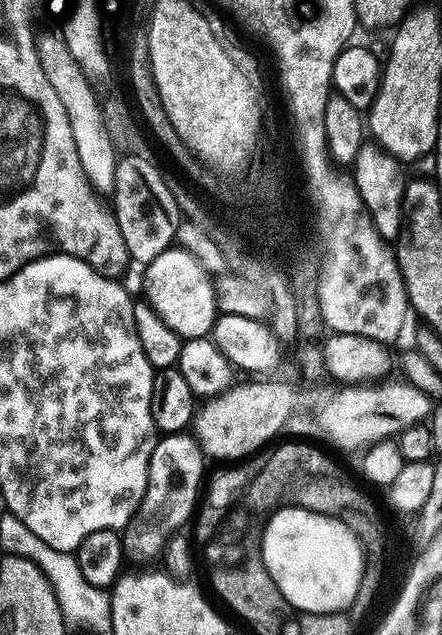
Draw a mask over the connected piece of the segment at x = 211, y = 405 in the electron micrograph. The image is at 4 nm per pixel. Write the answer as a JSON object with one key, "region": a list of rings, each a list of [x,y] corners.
{"region":[[[281,381],[250,382],[247,386],[231,384],[203,402],[206,403],[203,406],[201,403],[193,411],[192,437],[207,459],[219,458],[219,463],[230,464],[248,458],[261,451],[261,446],[269,438],[274,438],[283,431],[279,422],[282,422],[283,411],[286,411],[286,398],[283,397]]]}

